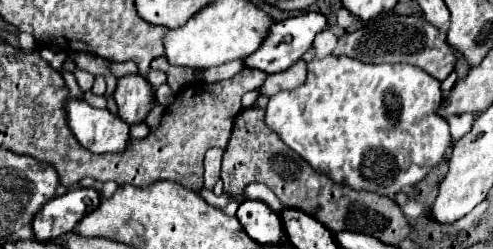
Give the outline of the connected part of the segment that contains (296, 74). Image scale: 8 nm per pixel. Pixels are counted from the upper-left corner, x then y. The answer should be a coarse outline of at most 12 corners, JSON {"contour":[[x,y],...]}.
{"contour":[[306,61],[288,71],[268,75],[262,95],[292,91],[306,83]]}

